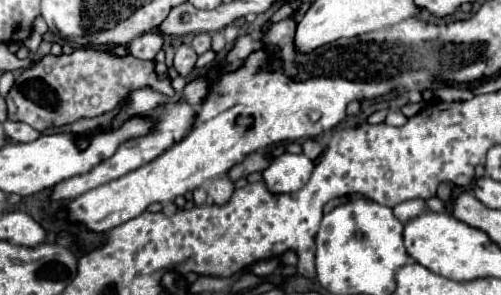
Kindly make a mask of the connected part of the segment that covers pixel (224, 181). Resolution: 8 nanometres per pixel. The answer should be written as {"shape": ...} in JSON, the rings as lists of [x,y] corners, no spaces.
{"shape":[[[228,176],[214,178],[212,182],[208,182],[206,192],[214,204],[226,204],[234,192],[234,182],[228,180]]]}

